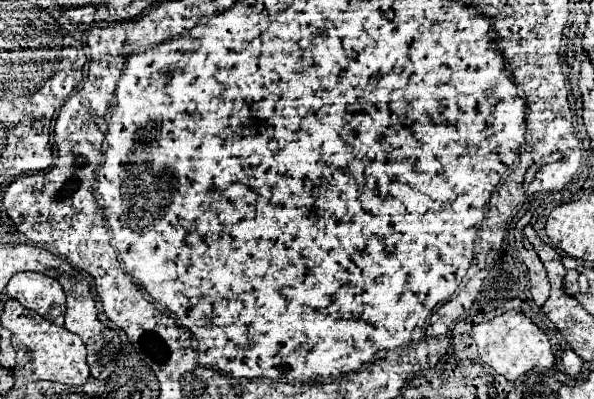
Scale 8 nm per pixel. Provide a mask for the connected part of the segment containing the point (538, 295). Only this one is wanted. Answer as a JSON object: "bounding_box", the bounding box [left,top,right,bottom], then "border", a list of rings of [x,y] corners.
{"bounding_box":[530,269,550,307],"border":[[[532,269],[532,277],[530,277],[530,293],[532,299],[538,307],[542,307],[550,295],[550,283],[546,277],[544,269]]]}

